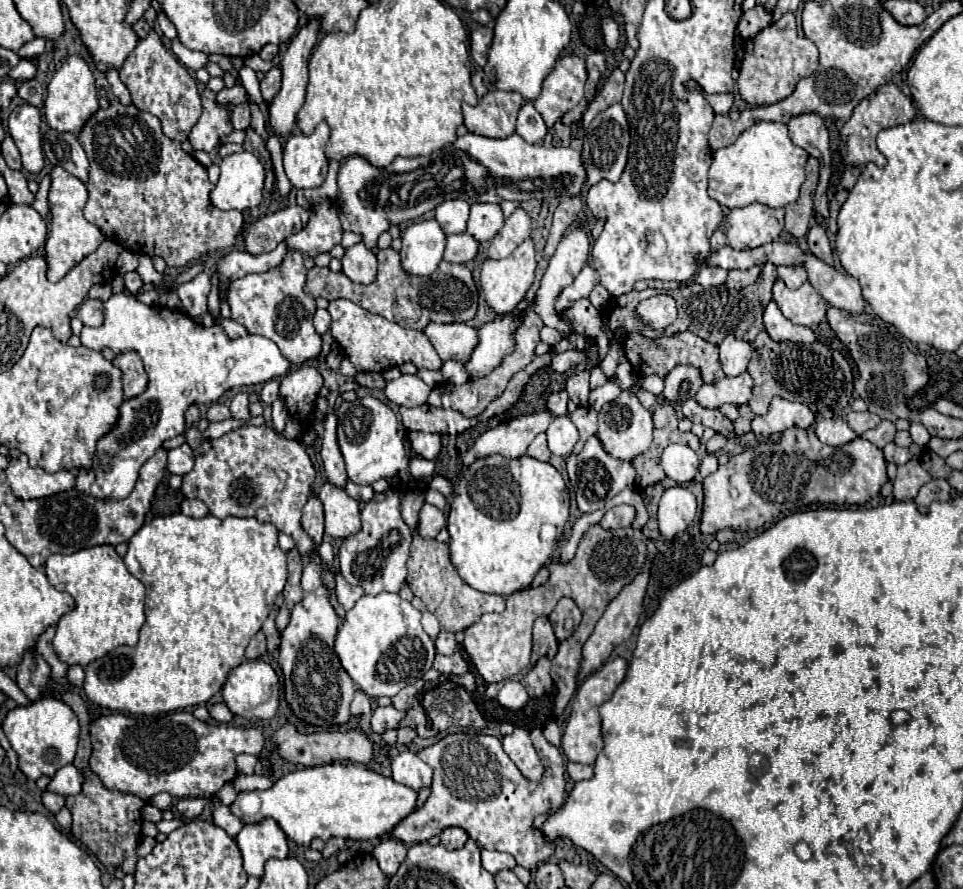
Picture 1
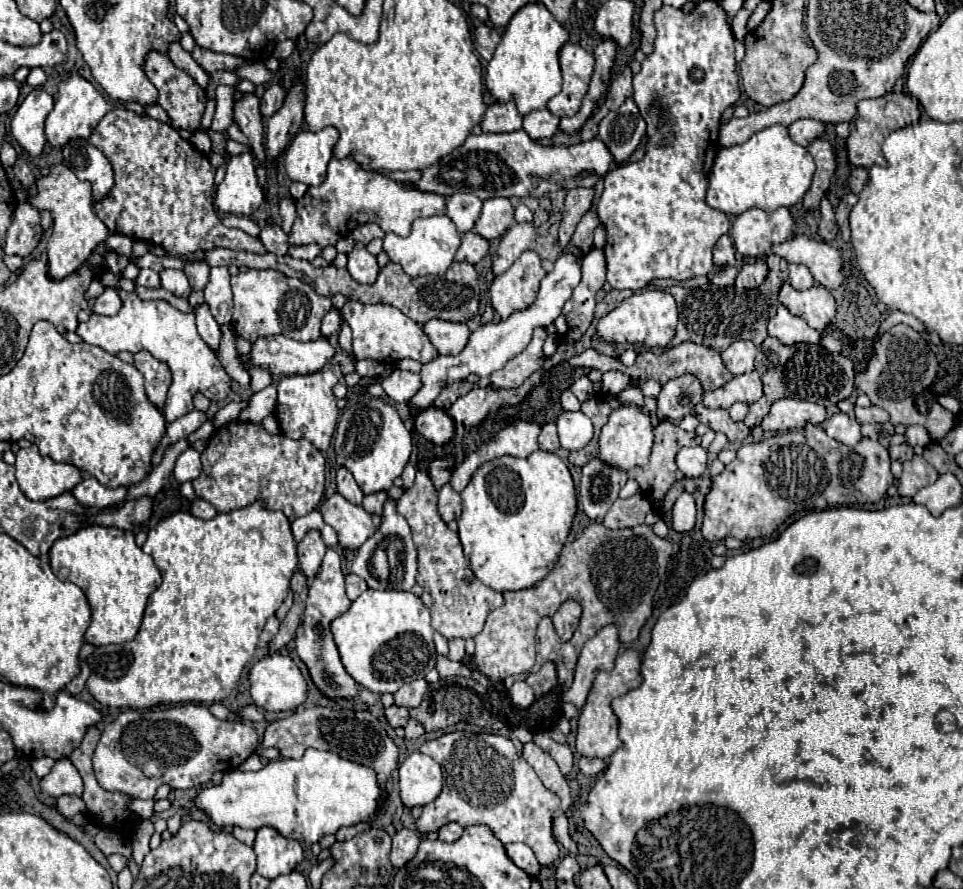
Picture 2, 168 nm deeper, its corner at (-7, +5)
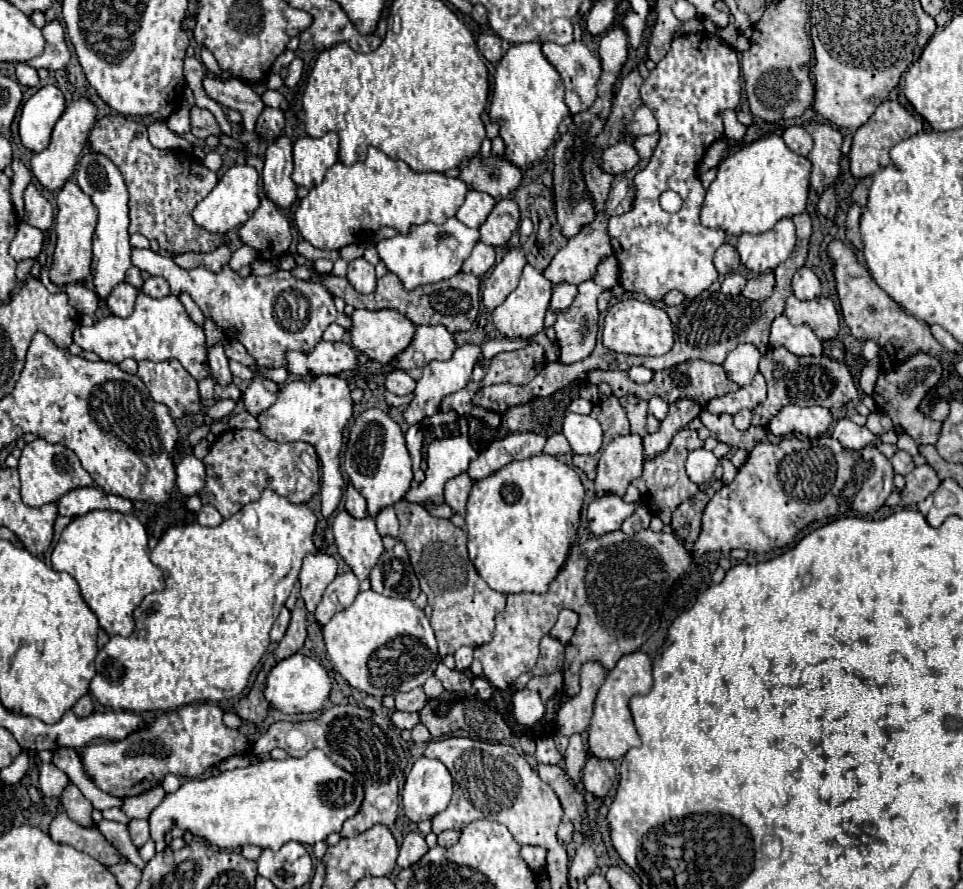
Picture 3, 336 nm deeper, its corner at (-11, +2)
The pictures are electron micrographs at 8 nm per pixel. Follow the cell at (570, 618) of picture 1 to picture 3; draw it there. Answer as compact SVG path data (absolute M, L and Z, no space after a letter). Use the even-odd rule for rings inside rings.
M562 610L560 616L558 616L558 622L550 630L550 636L554 636L556 640L560 640L562 644L568 644L568 640L574 634L576 624L578 624L578 614L572 612L572 610Z

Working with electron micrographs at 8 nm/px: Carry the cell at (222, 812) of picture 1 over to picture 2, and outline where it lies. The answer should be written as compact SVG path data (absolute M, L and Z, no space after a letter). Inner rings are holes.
M234 827L234 829L232 829L232 835L234 835L238 841L246 843L246 845L252 845L252 843L254 843L254 837L256 837L256 833L254 833L252 829L244 829L244 827Z

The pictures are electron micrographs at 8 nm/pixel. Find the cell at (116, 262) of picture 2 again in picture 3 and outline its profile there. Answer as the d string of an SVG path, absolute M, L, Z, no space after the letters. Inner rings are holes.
M88 152L80 158L76 168L76 182L84 194L90 196L98 210L98 226L94 232L94 258L92 258L92 284L100 300L106 300L112 290L124 282L130 262L130 234L128 234L128 190L120 170L102 154Z

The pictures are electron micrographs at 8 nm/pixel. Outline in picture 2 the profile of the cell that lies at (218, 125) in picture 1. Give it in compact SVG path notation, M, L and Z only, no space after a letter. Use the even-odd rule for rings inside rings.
M196 129L194 131L194 135L190 137L190 143L196 147L196 149L200 149L202 153L210 153L210 137L208 137L208 131L206 129Z

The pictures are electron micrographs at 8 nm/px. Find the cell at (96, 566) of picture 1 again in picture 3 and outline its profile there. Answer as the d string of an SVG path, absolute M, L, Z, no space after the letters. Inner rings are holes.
M92 510L72 518L64 528L52 552L52 568L56 572L68 572L78 582L80 596L96 614L100 628L110 636L130 636L134 630L134 608L144 596L164 590L162 570L148 556L148 534L134 514Z

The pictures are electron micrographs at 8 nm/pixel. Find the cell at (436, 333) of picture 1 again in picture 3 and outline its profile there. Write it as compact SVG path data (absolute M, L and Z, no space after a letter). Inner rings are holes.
M416 326L414 338L390 364L400 370L424 368L432 360L448 360L456 350L452 334L444 326Z

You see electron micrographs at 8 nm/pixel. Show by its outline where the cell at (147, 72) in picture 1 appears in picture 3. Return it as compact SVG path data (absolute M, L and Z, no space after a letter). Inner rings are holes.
M194 106L192 108L192 134L204 140L208 136L220 136L222 130L220 130L216 118L208 110Z

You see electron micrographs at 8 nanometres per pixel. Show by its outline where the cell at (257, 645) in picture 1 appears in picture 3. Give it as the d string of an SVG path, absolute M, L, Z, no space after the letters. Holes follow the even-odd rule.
M282 608L280 616L276 618L276 622L274 622L274 626L272 626L272 632L270 632L272 642L280 642L280 640L282 640L288 624L290 624L290 610L288 610L288 608Z

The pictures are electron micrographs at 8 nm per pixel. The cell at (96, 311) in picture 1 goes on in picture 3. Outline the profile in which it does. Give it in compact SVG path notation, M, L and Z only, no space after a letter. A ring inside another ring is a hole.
M122 282L114 288L114 292L108 296L106 304L110 308L110 312L114 316L120 316L120 318L126 318L132 314L134 310L134 302L136 302L136 296L140 294L140 290L128 282Z

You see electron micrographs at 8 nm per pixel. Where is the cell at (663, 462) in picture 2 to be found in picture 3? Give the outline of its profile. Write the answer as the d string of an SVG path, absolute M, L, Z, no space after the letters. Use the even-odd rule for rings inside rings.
M680 430L680 432L674 436L670 448L668 448L664 454L660 454L658 458L646 462L642 476L640 476L638 480L634 480L634 486L640 490L642 500L646 502L646 506L650 508L650 512L652 512L654 516L658 516L658 518L664 522L666 528L670 526L670 518L672 518L674 508L680 506L682 502L694 498L696 492L698 492L698 486L696 486L694 482L690 482L690 478L686 476L684 462L686 462L686 456L688 456L692 450L698 450L703 446L704 442L700 440L697 432L694 432L694 430Z

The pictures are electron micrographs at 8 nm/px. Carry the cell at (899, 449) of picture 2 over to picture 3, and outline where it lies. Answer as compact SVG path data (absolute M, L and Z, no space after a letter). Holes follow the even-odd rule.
M898 450L898 452L890 458L890 464L892 464L894 472L896 472L896 474L902 474L902 476L906 476L908 472L914 470L912 456L910 456L908 452L902 452L902 450Z

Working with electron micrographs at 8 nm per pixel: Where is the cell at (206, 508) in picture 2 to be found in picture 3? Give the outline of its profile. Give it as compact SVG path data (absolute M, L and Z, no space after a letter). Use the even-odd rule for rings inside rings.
M204 504L202 510L198 512L198 524L202 524L202 526L218 526L222 520L224 518L220 516L220 512L210 504Z

